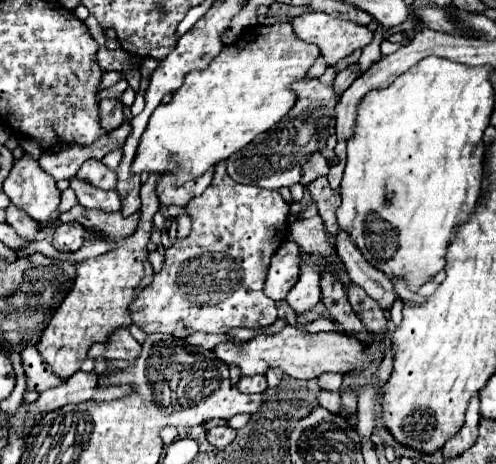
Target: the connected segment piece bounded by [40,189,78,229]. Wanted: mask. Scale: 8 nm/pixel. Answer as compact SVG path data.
M66 189L66 191L62 191L62 201L60 201L60 205L58 205L58 211L56 211L56 215L48 221L48 223L40 223L40 229L42 227L50 227L52 223L56 223L58 221L58 217L62 215L62 213L66 213L66 211L70 211L74 205L76 205L78 201L76 201L76 195L72 193L72 189Z

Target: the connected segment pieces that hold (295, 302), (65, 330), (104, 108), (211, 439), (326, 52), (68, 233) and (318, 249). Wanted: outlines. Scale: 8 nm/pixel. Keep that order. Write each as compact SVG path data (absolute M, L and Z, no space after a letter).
M302 253L300 279L286 297L288 305L294 309L296 315L312 311L320 301L320 273L322 273L322 265L314 263L312 257Z
M150 175L150 179L142 185L142 209L140 209L142 217L136 233L126 237L124 241L114 241L116 249L76 265L74 287L54 313L52 321L48 323L36 345L44 363L48 363L52 373L56 373L56 377L60 379L68 379L76 371L80 371L80 365L84 363L88 349L92 345L106 343L116 329L132 325L130 305L138 297L140 289L152 283L154 277L152 265L148 261L146 243L150 241L152 217L160 209L160 201L156 197L158 177L160 175Z
M104 99L100 101L100 127L110 133L114 129L118 129L124 123L124 115L122 115L122 105L118 103L118 99Z
M214 427L206 433L208 443L212 443L214 447L226 447L234 441L234 437L236 437L236 431L230 427Z
M306 13L292 19L294 35L306 43L320 47L326 65L336 65L352 51L366 47L372 41L368 27L332 17L326 13Z
M62 223L54 231L54 249L56 251L78 251L84 241L84 227L78 223Z
M320 215L296 221L290 227L290 237L292 237L292 241L296 241L300 245L300 249L304 249L304 253L318 255L324 259L328 259L332 255L332 247L328 247L328 243L326 243L326 233L324 233Z

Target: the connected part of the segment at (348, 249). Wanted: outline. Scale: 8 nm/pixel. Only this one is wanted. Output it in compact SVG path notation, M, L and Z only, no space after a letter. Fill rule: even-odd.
M344 231L338 233L336 253L342 259L350 279L358 287L362 287L382 307L382 311L390 311L394 301L400 299L400 295L396 293L396 289L392 285L392 281L384 273L380 273L378 269L372 269L372 265L368 265L364 261L362 253L352 245L352 239Z

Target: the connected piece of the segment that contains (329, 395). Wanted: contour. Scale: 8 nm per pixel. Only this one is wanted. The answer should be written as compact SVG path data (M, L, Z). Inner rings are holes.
M321 390L318 396L318 402L331 413L337 413L342 409L340 395L336 392Z

